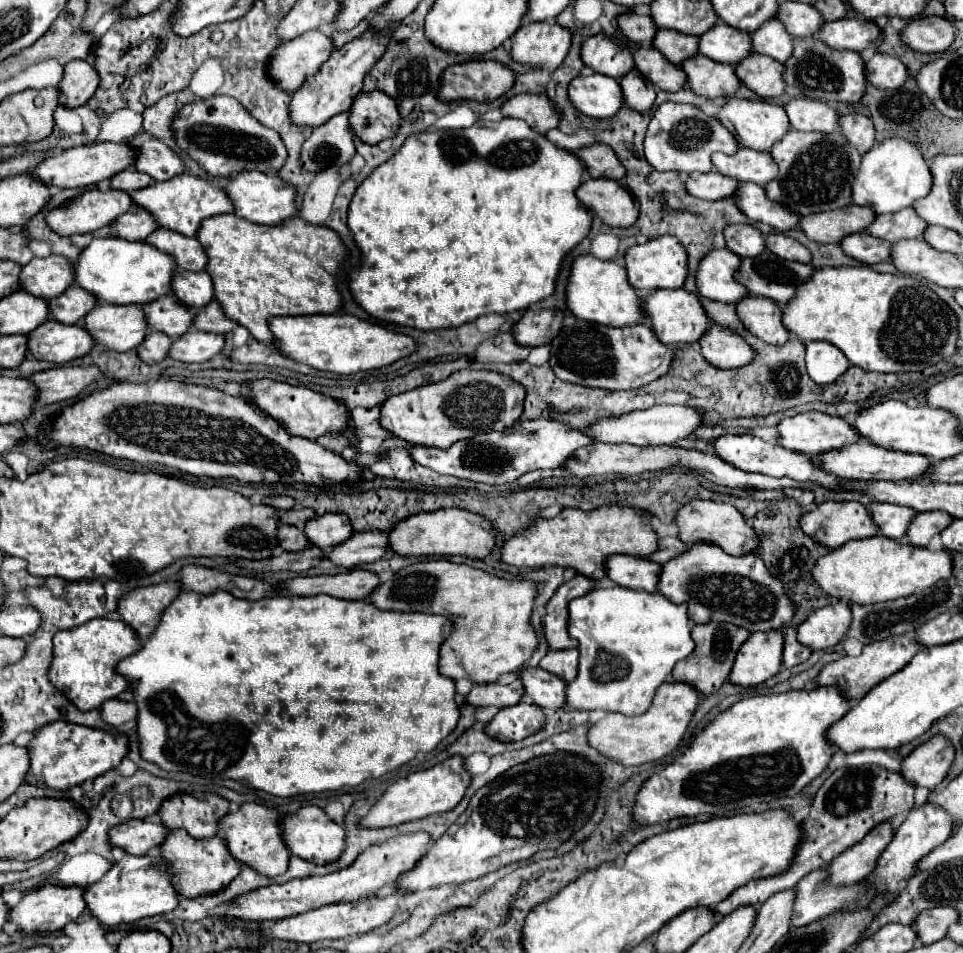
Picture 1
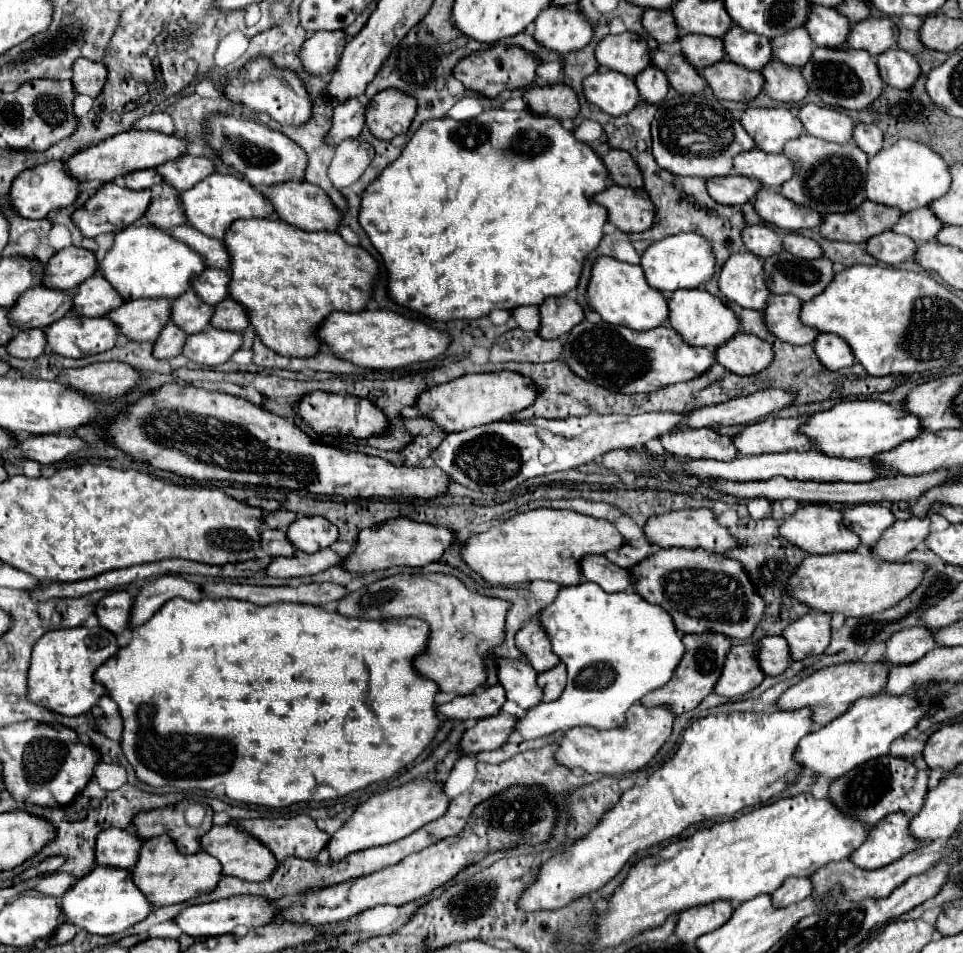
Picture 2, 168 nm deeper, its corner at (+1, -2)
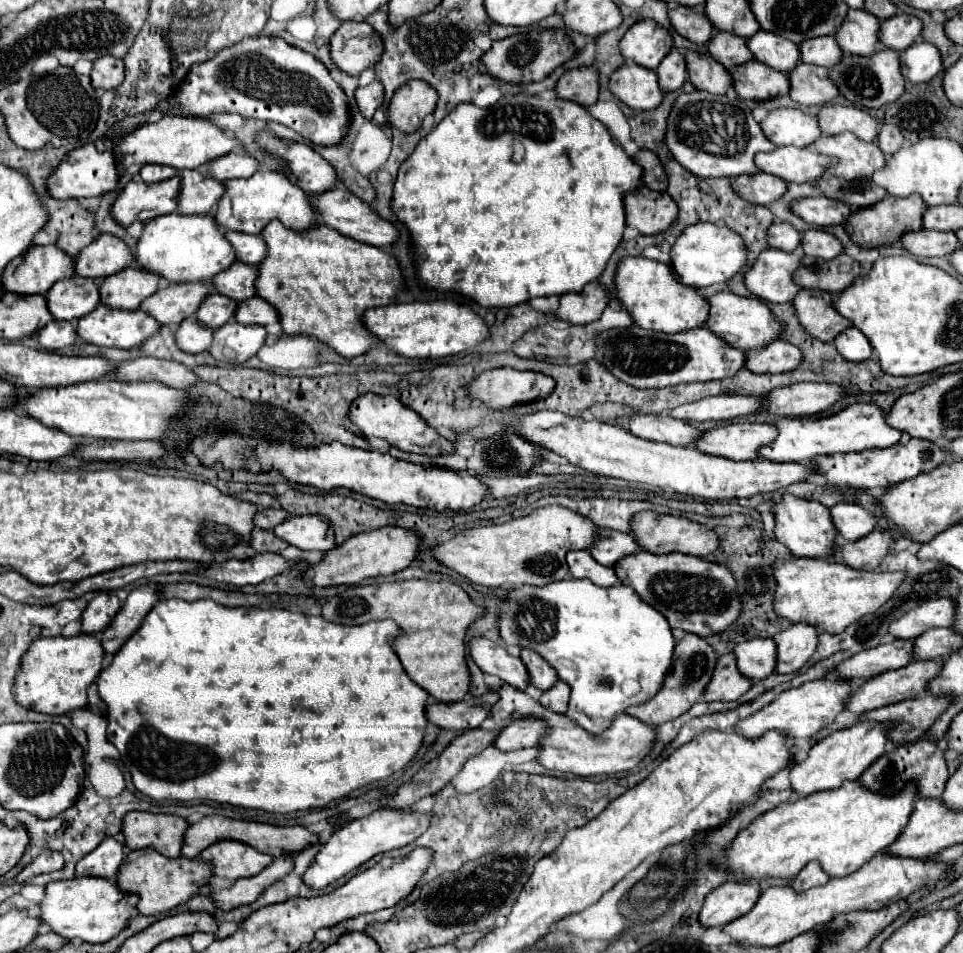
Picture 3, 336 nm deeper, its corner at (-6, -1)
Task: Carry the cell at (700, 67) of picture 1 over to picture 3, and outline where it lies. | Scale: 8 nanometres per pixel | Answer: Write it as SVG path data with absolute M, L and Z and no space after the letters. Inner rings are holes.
M757 60L729 68L733 88L743 100L769 100L789 92L789 80L783 72L767 68Z

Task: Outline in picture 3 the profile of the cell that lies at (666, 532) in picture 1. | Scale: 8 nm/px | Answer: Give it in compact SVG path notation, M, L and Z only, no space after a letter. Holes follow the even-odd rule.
M599 528L601 539L593 548L593 558L603 566L615 566L620 559L640 550L637 542L629 533Z

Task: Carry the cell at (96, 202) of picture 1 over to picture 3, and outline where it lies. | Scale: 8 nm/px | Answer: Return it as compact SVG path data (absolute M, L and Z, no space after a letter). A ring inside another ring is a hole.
M179 178L163 180L159 184L129 182L111 206L111 218L127 228L133 222L149 222L157 216L177 210Z

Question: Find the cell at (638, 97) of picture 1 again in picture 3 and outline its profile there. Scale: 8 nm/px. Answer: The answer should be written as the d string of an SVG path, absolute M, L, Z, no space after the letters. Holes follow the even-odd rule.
M673 48L665 60L659 64L659 68L655 70L657 78L659 78L659 88L663 92L673 92L679 90L687 78L687 68L685 68L685 58L683 54Z

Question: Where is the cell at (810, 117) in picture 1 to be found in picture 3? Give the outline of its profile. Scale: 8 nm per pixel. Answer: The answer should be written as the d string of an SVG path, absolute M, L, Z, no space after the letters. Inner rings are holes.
M841 104L821 106L817 120L823 134L853 132L859 140L865 142L873 142L877 138L877 120L869 112L855 106Z

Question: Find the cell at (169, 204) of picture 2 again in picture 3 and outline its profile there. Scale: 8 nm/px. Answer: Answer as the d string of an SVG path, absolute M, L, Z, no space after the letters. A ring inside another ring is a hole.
M199 168L181 172L181 190L177 196L177 212L185 216L215 214L223 182L203 176Z

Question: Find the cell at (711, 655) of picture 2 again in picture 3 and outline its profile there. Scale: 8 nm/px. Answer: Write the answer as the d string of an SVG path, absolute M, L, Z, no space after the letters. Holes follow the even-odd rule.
M687 634L677 646L675 646L675 656L673 656L673 666L671 666L671 672L667 674L667 680L663 684L663 688L659 690L659 694L645 702L645 704L639 704L635 708L627 708L627 714L643 720L645 724L655 724L655 726L661 726L677 716L681 716L683 712L687 712L695 702L699 702L705 694L705 688L707 684L711 682L711 676L713 676L713 670L715 670L715 664L717 664L717 654L713 650L711 644L707 644L707 640L703 640L701 636L693 636L693 634Z

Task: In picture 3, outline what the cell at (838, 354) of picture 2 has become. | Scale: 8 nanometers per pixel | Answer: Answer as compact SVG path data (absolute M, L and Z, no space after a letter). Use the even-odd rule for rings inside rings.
M845 328L833 342L839 354L849 362L863 362L873 354L867 338L857 328Z

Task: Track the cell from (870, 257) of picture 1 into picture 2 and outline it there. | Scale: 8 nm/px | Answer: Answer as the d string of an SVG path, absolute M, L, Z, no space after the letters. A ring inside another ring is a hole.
M884 231L866 241L866 251L886 265L898 265L906 259L912 259L916 249L916 241L894 231Z

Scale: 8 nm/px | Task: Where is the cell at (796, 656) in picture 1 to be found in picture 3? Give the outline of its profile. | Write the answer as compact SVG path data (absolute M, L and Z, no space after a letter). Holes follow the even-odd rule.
M771 638L747 640L745 644L737 644L733 652L737 656L739 670L751 680L761 680L775 672L777 644Z

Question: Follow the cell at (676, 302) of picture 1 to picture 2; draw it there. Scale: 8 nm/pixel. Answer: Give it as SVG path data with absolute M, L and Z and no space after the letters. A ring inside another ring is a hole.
M680 289L674 291L668 299L670 303L670 325L688 341L690 345L702 345L708 349L718 349L730 337L734 337L740 331L740 321L732 309L722 303L718 297L710 295L704 289Z

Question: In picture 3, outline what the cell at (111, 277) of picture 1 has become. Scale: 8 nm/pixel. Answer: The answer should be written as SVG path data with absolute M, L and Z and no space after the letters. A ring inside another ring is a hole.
M167 214L145 224L135 248L135 264L139 270L157 274L167 282L205 282L235 262L235 252L227 244L223 232L217 230L213 216L179 216Z

